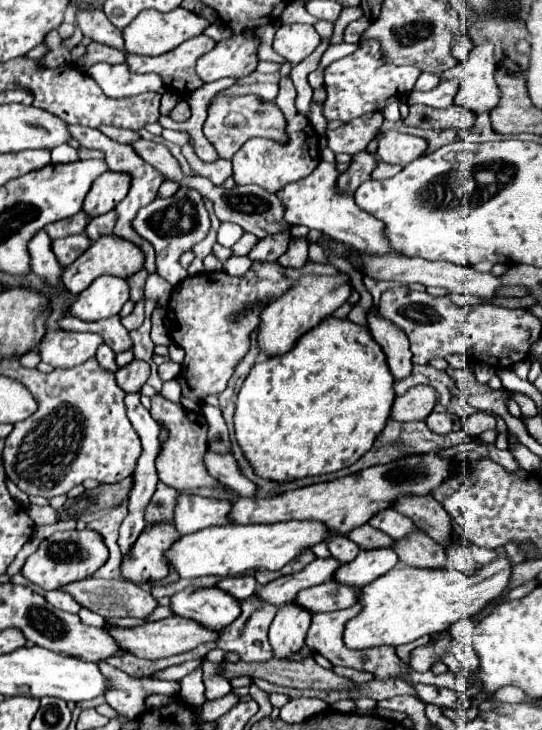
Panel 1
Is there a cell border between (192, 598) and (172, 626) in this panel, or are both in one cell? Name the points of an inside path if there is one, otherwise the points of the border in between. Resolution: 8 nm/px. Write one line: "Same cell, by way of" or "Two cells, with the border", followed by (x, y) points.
Two cells, with the border (173, 615), (196, 621), (210, 632), (216, 631), (220, 634)

